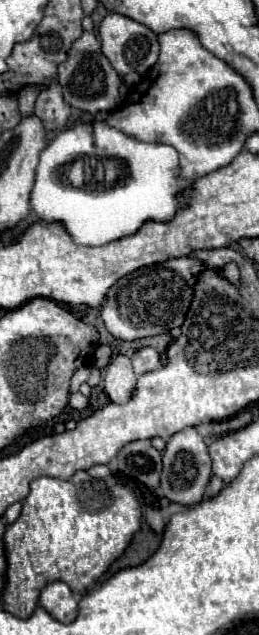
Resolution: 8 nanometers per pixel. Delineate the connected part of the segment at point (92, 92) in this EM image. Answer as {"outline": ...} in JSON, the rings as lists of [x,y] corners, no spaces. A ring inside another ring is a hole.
{"outline":[[[84,31],[80,39],[72,43],[72,49],[68,53],[66,63],[58,67],[58,83],[64,91],[64,99],[68,105],[86,111],[86,113],[98,113],[98,111],[112,111],[120,105],[120,85],[122,79],[110,65],[110,61],[100,51],[100,41],[92,31]]]}

